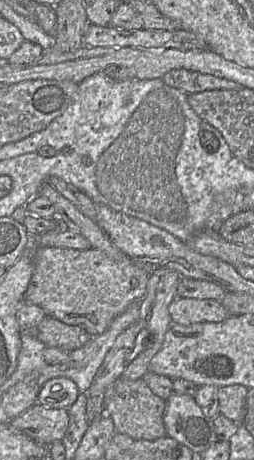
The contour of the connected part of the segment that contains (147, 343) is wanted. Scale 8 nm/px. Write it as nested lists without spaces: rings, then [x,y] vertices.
[[[154,266],[147,283],[146,294],[141,300],[139,320],[142,323],[142,330],[136,338],[133,352],[126,359],[122,378],[135,381],[142,379],[149,371],[150,362],[162,348],[165,335],[172,324],[169,306],[177,298],[176,290],[180,278],[178,272],[172,268]]]

